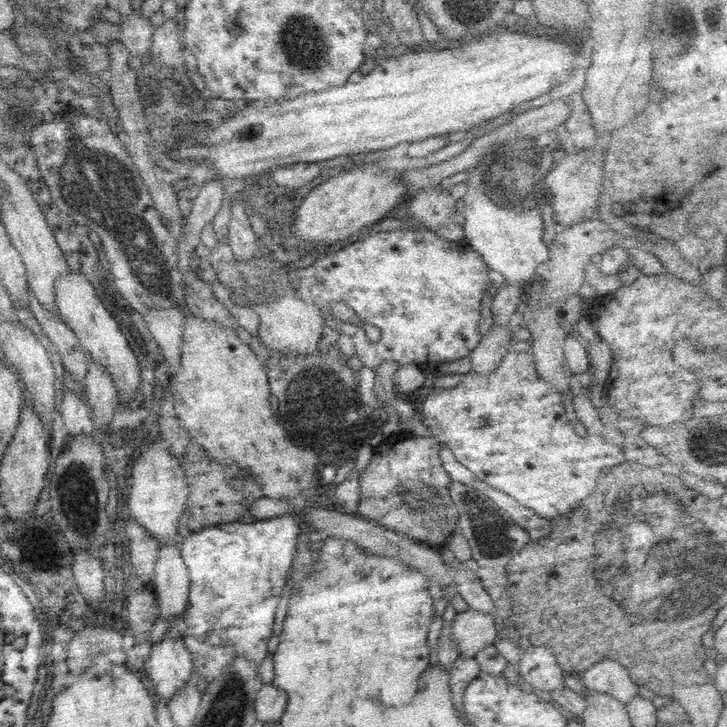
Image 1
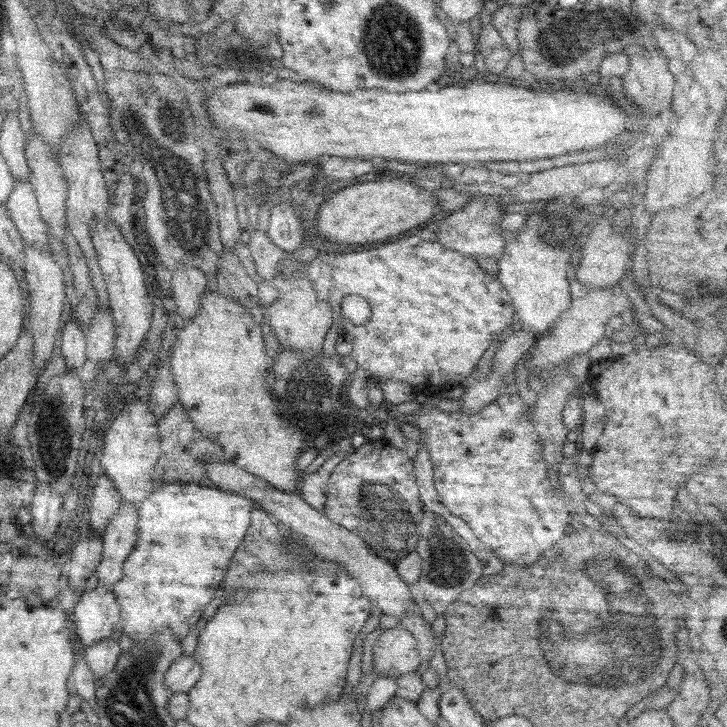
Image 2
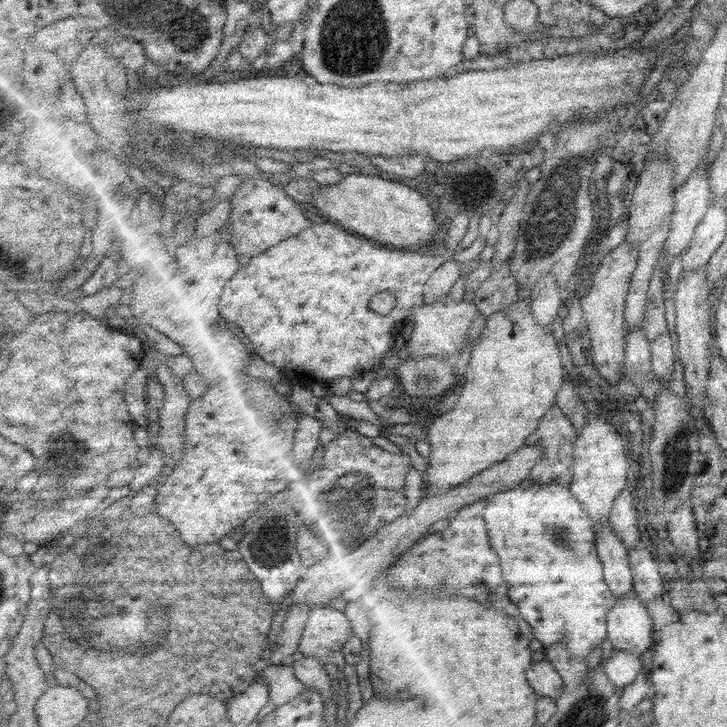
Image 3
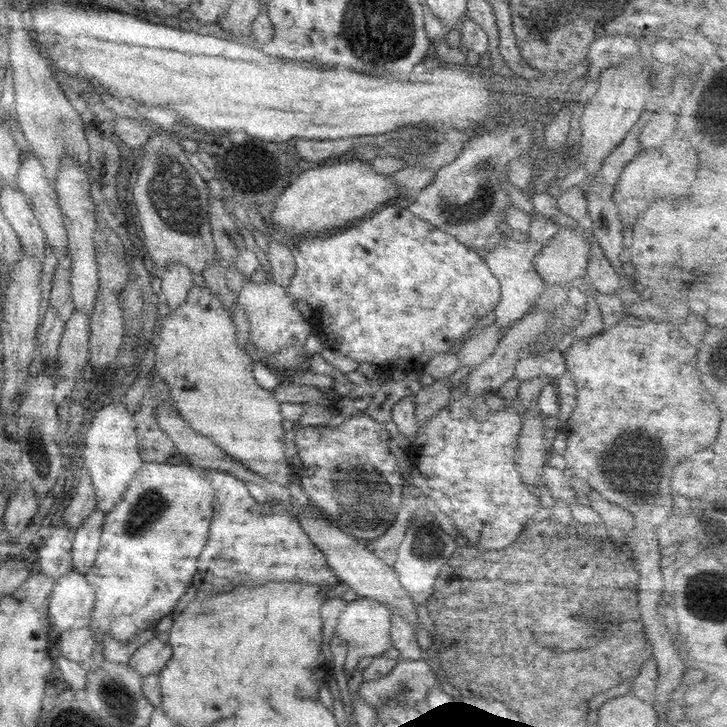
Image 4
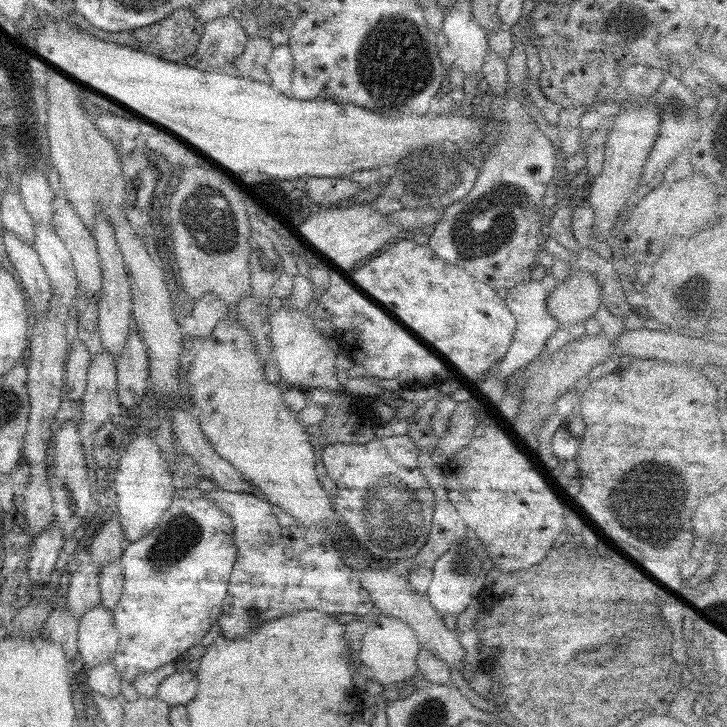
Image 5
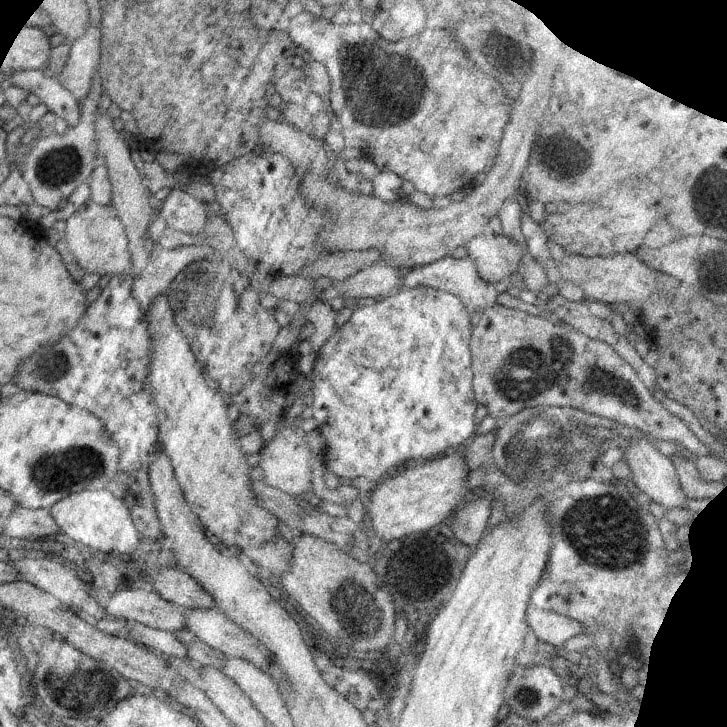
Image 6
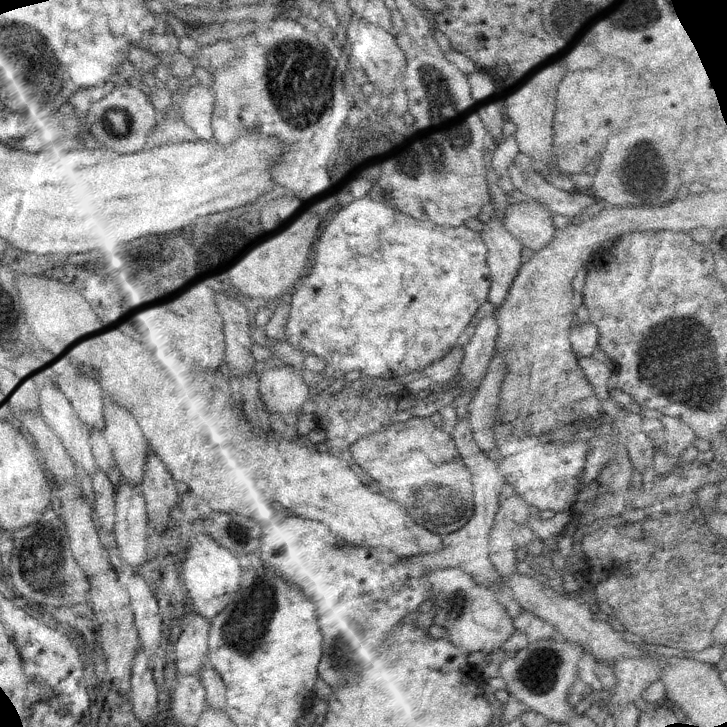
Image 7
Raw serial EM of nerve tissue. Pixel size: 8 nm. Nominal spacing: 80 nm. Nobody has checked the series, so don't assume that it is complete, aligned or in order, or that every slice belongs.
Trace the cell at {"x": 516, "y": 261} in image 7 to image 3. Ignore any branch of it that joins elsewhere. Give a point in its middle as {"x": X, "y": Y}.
{"x": 205, "y": 266}

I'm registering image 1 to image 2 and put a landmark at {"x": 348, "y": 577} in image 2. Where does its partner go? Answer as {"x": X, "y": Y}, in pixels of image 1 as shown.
{"x": 403, "y": 574}

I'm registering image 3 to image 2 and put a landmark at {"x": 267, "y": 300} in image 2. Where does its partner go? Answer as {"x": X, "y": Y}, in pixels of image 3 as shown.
{"x": 471, "y": 296}

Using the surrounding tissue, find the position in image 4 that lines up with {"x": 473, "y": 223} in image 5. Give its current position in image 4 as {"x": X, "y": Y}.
{"x": 458, "y": 191}

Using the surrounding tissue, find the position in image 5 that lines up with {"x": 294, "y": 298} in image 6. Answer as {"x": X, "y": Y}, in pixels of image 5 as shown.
{"x": 446, "y": 437}

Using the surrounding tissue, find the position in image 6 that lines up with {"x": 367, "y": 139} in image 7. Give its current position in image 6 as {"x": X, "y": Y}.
{"x": 559, "y": 452}

